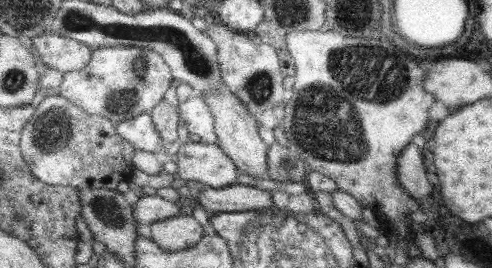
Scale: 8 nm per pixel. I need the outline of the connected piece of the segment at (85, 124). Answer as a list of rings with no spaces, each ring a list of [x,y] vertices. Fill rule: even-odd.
[[[61,94],[47,96],[44,102],[39,104],[35,115],[25,124],[21,149],[26,162],[33,170],[33,175],[36,175],[41,182],[48,185],[74,187],[79,191],[116,190],[118,184],[130,180],[134,170],[137,169],[134,164],[137,148],[118,134],[115,122],[100,115],[90,114]]]

